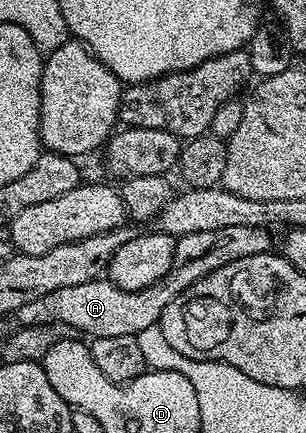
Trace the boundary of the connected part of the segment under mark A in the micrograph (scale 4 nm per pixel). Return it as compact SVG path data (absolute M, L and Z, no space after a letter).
M261 226L226 227L217 231L200 231L185 235L175 242L173 263L157 283L141 291L125 291L109 279L98 279L71 287L60 287L25 303L17 312L20 326L35 324L68 324L76 334L88 333L88 338L105 335L138 337L141 331L159 324L161 315L177 295L181 295L195 281L213 271L253 255L272 252L270 232Z

